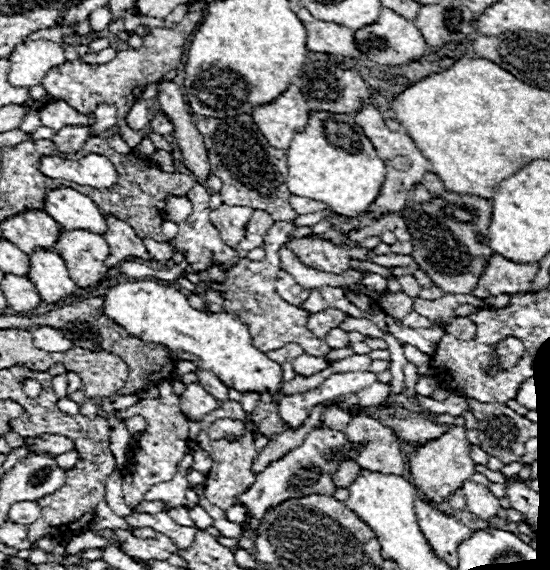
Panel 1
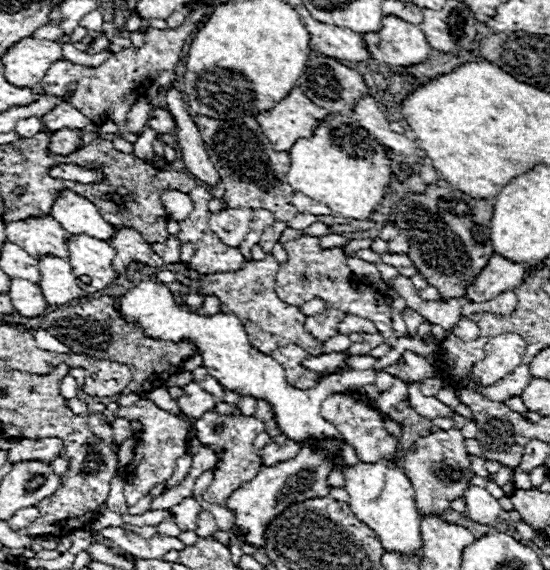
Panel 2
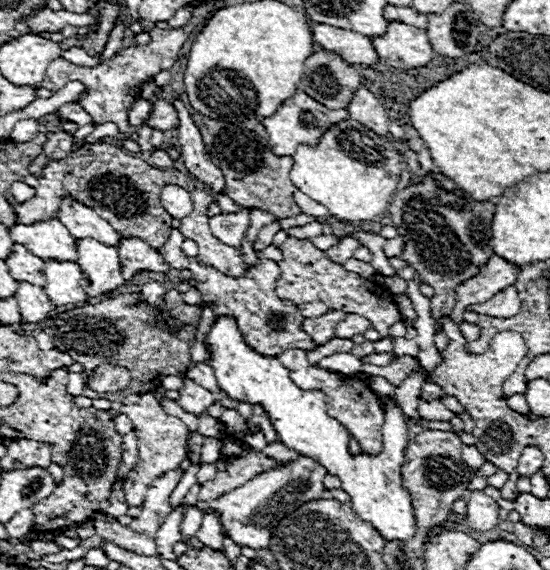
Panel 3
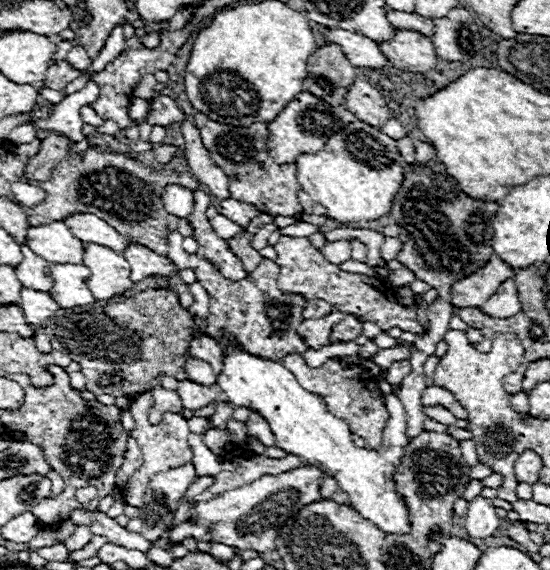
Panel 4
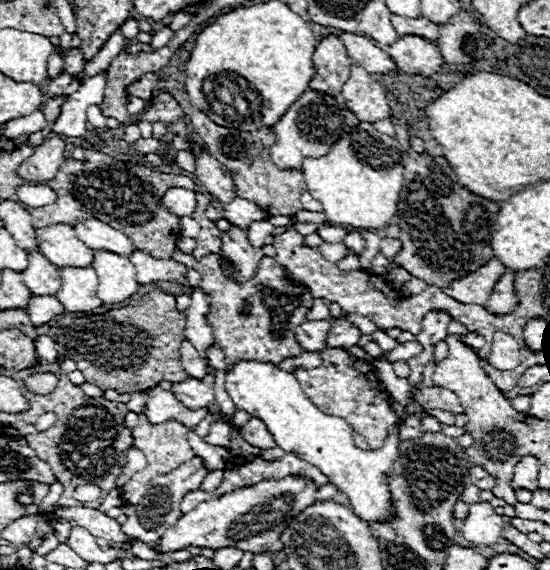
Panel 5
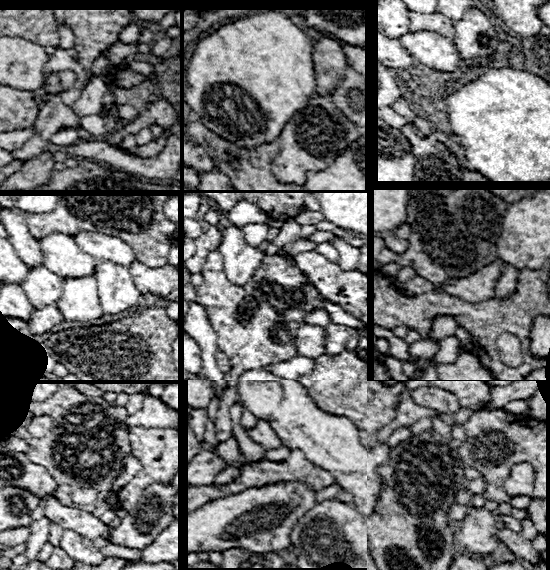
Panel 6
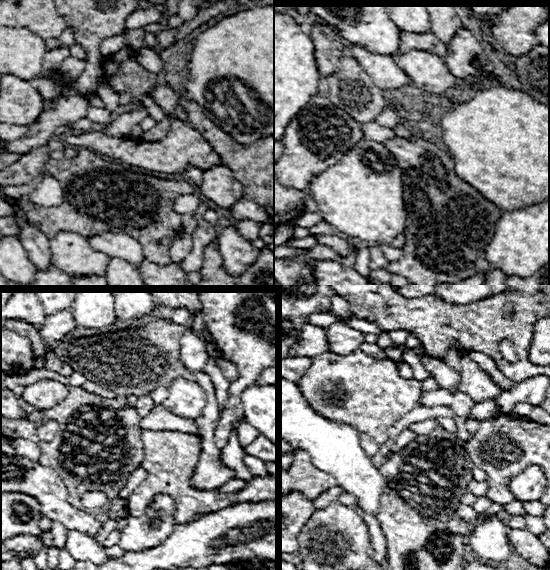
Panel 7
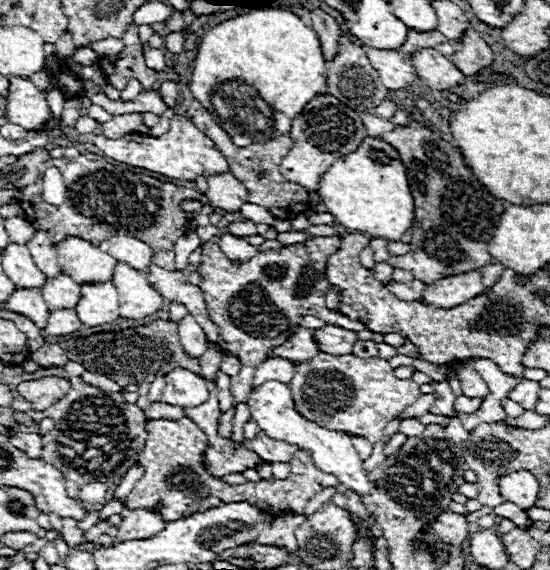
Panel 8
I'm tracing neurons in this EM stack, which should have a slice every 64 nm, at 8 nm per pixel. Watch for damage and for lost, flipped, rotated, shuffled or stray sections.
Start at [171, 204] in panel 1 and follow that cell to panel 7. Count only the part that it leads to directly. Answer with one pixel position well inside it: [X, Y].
[187, 204]

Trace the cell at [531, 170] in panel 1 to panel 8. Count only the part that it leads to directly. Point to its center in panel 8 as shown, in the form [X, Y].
[527, 237]

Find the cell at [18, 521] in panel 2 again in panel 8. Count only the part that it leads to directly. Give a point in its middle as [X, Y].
[13, 540]

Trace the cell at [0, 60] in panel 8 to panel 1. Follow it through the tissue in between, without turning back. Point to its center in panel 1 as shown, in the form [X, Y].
[30, 63]

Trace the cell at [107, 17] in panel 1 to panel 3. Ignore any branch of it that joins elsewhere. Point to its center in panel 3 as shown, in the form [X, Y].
[50, 21]

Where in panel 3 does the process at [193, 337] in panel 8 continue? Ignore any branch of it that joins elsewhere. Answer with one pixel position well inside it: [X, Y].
[199, 373]

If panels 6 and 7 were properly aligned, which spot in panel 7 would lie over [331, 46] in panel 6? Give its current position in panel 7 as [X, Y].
[330, 43]

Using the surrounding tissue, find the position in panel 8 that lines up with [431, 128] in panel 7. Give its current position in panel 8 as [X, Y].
[434, 122]

